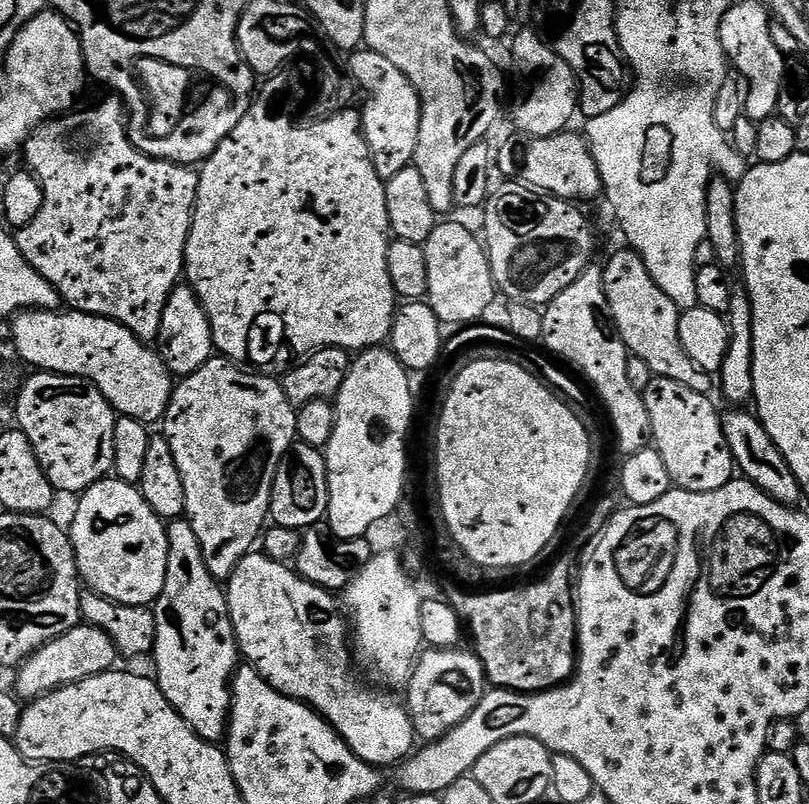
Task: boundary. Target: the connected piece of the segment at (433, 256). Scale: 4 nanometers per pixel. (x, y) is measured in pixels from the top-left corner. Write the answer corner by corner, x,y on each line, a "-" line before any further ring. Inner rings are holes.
440,222
422,247
426,254
428,275
426,303
434,310
441,325
475,325
483,317
480,315
491,306
492,299
498,296
492,267
481,237
477,233
475,236
464,224

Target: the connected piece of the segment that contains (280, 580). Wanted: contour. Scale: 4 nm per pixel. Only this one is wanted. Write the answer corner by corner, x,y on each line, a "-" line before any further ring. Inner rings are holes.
253,550
242,558
234,574
226,581
226,595
232,625
236,631
238,647
243,659
257,668
282,694
295,700
303,700
309,708
315,708
352,748
352,753
367,764
399,765
412,755
418,744
418,737
412,725
412,715
407,707
391,696
391,691
379,687
367,688
356,677
352,669
354,648
350,643
350,624
340,617
341,605
327,588
319,588
309,580
301,578
300,573
288,564
271,560
263,551

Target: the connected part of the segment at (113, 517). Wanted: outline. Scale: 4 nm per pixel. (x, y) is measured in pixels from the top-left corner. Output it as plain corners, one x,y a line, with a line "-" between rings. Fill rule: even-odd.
105,478
92,484
79,497
76,517
70,527
72,549
76,551
76,568
80,579
91,591
126,606
155,605
166,582
168,565
168,529
165,521
146,502
139,487
119,478

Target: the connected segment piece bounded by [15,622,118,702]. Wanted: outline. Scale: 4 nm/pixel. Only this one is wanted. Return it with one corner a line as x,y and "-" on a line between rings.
81,622
66,634
42,645
36,653
19,665
17,672
20,673
16,676
15,691
25,701
31,702
38,696
45,696
47,692
61,688
63,684
76,684
88,676
113,671
117,667
116,660
118,661
118,653
115,642
101,628

